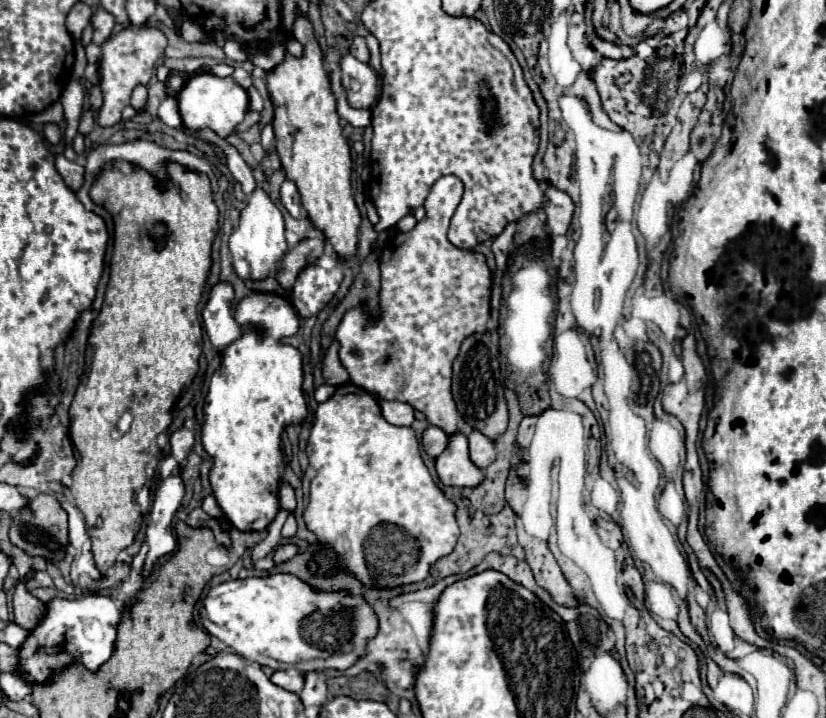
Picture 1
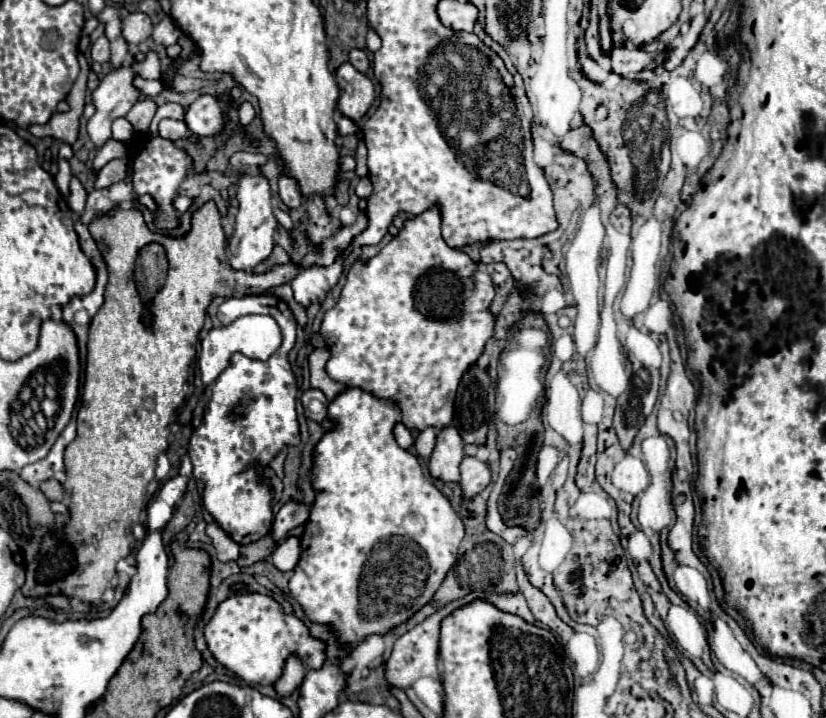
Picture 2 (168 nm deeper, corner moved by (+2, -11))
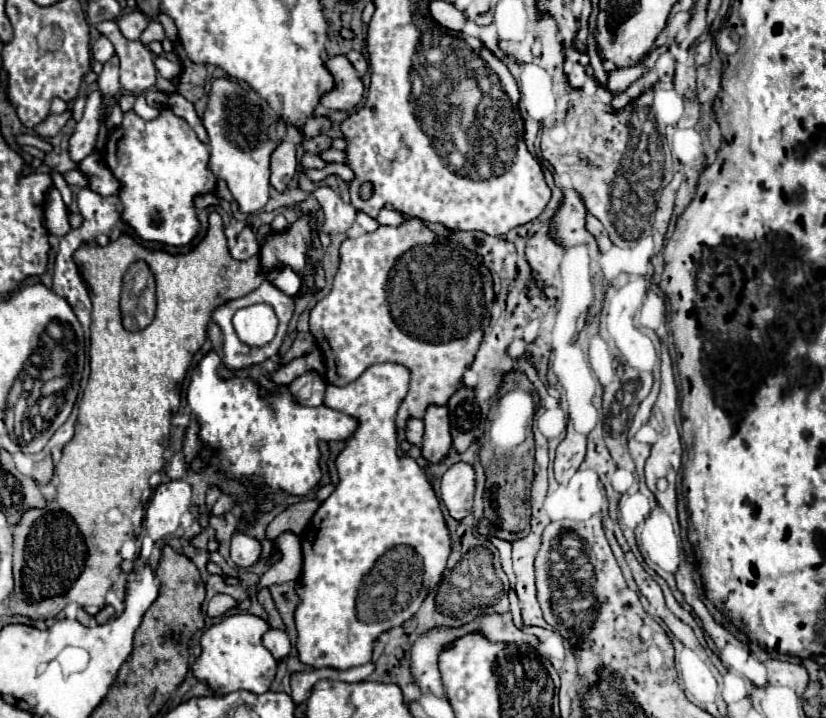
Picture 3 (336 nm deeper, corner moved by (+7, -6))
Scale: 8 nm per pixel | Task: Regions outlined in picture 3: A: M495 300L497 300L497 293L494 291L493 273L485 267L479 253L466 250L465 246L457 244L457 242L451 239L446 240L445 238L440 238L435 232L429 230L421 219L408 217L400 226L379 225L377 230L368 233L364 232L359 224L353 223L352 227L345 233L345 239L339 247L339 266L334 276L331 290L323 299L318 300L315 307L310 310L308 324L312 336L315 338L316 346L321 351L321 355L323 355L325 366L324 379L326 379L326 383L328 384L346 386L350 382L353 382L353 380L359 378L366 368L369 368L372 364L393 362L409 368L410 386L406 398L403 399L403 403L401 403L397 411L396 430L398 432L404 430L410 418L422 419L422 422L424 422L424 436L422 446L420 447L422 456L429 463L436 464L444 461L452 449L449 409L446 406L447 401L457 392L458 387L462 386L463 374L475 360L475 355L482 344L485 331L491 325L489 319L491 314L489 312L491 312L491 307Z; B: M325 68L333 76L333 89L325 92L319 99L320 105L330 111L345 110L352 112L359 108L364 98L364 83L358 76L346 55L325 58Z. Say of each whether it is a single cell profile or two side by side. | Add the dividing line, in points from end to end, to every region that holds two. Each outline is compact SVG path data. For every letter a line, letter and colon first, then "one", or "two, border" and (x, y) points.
A: two, border (445, 405), (430, 404), (424, 410), (422, 419)
B: one

